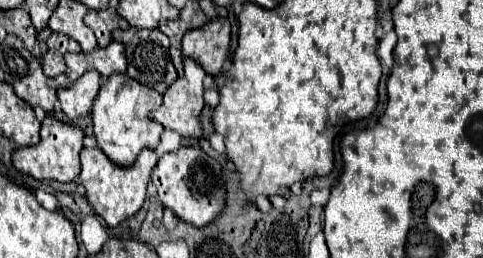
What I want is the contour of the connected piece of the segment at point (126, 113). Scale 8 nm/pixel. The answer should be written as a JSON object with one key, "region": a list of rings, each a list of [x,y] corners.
{"region":[[[112,74],[104,80],[94,106],[92,106],[92,122],[94,136],[102,152],[118,166],[130,166],[142,148],[156,148],[160,142],[162,126],[150,118],[150,112],[162,104],[162,96],[152,88],[130,80],[126,74]]]}

